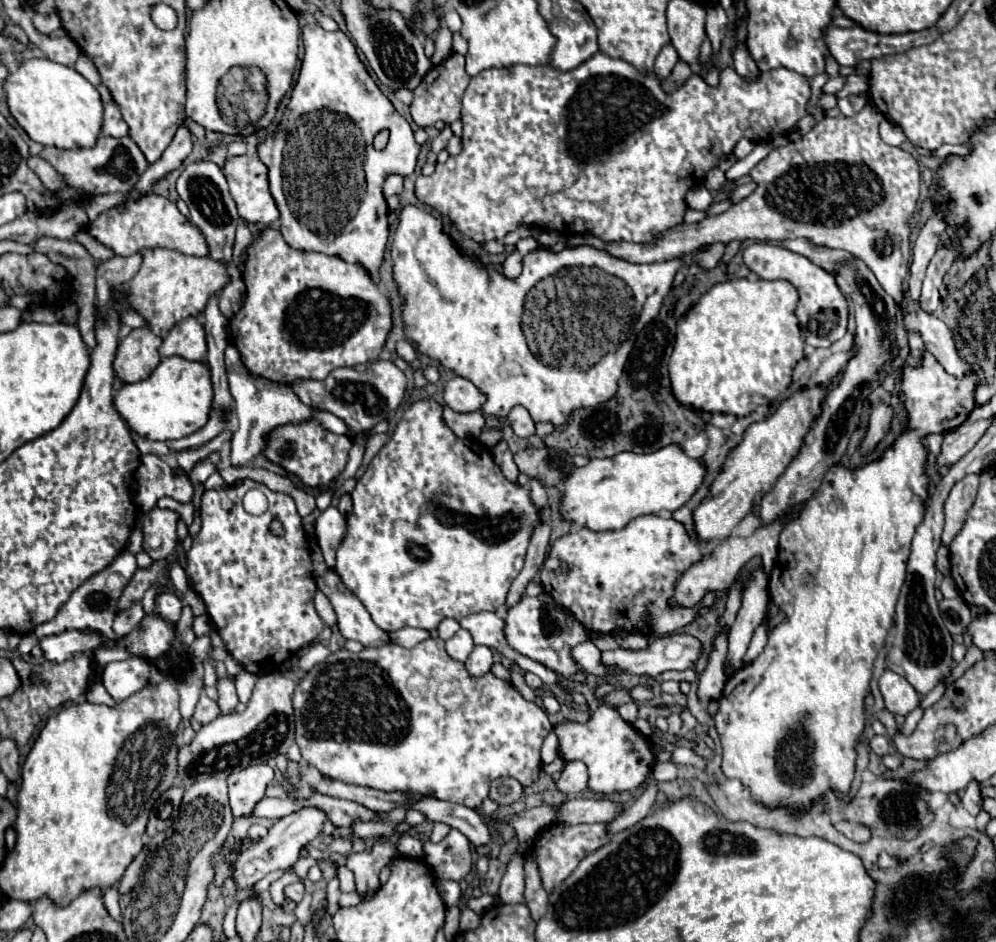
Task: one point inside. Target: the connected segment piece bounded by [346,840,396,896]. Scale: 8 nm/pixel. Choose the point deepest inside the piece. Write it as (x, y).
(366, 865)

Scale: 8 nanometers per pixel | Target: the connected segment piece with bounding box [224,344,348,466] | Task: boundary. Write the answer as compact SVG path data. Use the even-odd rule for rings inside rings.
M228 344L226 352L224 352L224 358L226 358L230 394L234 398L234 412L238 416L238 430L232 434L232 466L244 466L256 454L260 454L264 450L264 446L266 446L268 434L278 426L304 424L308 420L318 420L324 430L330 430L330 432L338 435L348 435L348 428L344 426L344 422L340 418L336 418L333 414L328 414L326 410L304 404L288 384L270 382L266 378L250 374L242 364L236 346Z

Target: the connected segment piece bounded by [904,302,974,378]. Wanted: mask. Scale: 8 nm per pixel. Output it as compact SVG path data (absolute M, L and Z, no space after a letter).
M918 302L908 306L904 324L908 332L920 332L926 350L934 354L934 358L944 366L948 374L954 374L956 378L974 374L972 364L964 358L964 354L956 346L950 328L942 320L934 318L932 314L922 312L918 308Z

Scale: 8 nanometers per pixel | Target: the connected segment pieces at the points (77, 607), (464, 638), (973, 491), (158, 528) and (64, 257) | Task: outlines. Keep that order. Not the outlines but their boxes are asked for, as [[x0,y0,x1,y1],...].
[[34,550,136,638],[446,630,474,662],[942,474,980,546],[144,508,178,560],[32,236,96,350]]

